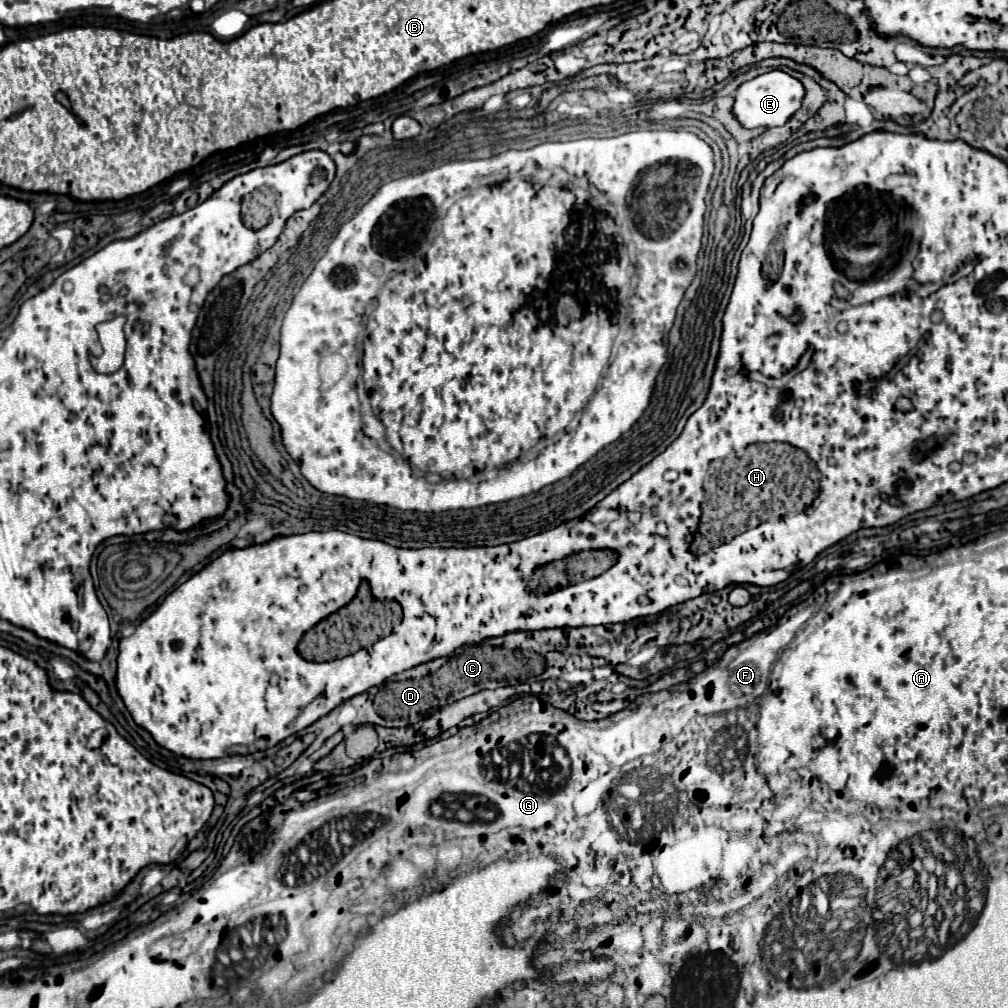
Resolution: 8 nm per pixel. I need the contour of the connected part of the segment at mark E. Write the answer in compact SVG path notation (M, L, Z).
M770 70L738 86L738 90L734 92L732 114L736 116L740 126L748 130L776 128L776 126L784 126L800 110L804 96L806 96L806 88L798 78L790 76L784 70Z

